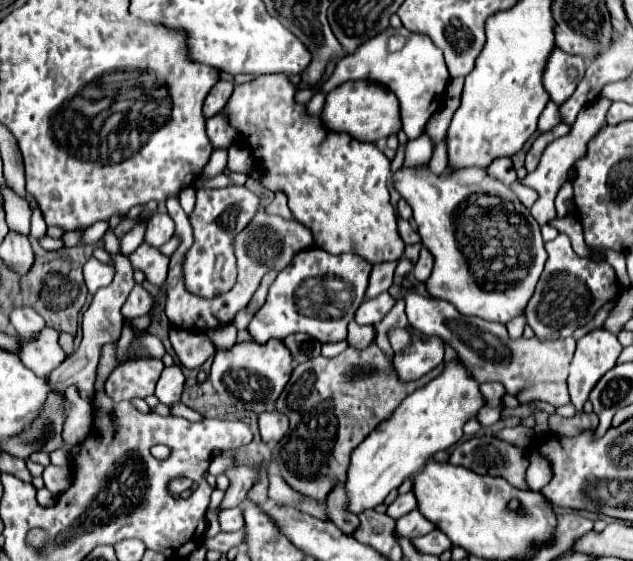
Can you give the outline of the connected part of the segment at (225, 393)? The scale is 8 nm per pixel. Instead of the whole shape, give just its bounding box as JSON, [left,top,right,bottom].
[209,339,293,413]

